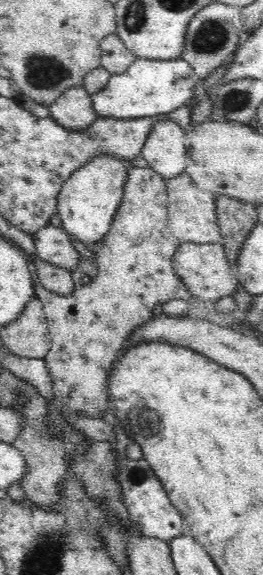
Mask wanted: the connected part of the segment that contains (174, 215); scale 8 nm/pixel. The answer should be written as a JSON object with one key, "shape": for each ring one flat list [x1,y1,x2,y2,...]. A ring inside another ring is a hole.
{"shape":[[186,171,166,181,167,215,171,233,181,242,217,243,221,239,215,205,216,194,201,191]]}

